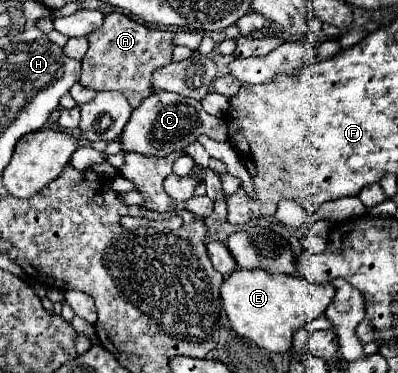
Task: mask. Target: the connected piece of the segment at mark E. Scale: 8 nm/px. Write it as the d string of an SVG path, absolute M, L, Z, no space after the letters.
M237 269L221 285L221 301L231 327L241 337L251 339L271 353L287 353L291 349L293 333L323 315L333 297L335 287L331 283L313 285L303 277L273 275L261 269Z

